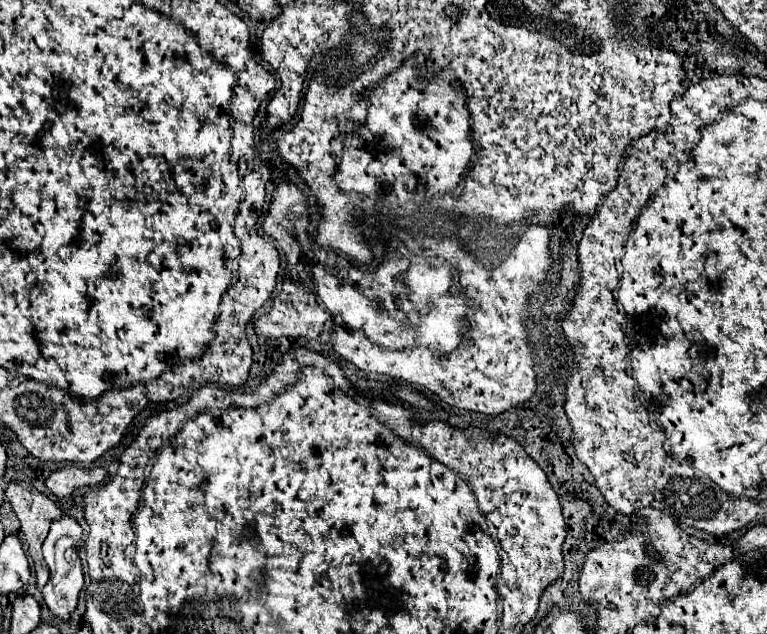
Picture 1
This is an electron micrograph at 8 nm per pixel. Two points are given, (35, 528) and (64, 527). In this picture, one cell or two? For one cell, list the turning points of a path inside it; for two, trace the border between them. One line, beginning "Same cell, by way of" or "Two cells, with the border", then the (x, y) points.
Two cells, with the border (42, 588), (44, 588), (49, 579), (49, 570), (47, 570), (47, 565), (44, 561), (42, 545), (48, 536), (51, 524), (64, 514)

